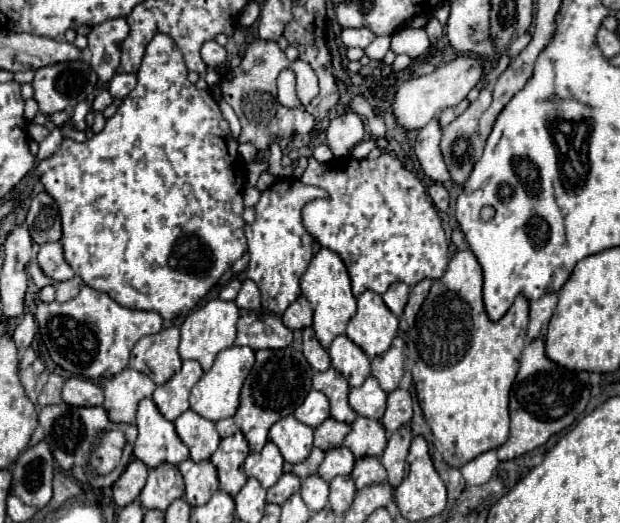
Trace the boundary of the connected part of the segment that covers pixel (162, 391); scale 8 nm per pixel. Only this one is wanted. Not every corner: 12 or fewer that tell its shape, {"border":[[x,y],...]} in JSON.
{"border":[[184,361],[152,399],[168,421],[188,411],[200,381],[198,361]]}

